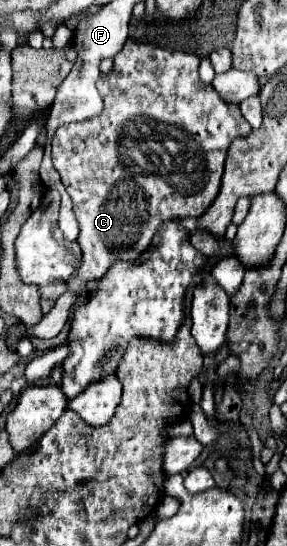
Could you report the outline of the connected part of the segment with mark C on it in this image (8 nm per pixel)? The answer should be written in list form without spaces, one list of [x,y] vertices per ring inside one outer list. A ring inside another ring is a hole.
[[[127,41],[113,63],[113,73],[101,75],[97,81],[103,99],[101,115],[61,125],[53,137],[53,163],[73,199],[73,211],[81,227],[77,241],[83,249],[83,265],[67,281],[71,289],[99,279],[117,259],[137,259],[163,219],[199,219],[219,195],[223,163],[231,141],[251,133],[239,105],[225,103],[211,85],[199,79],[197,55]]]

